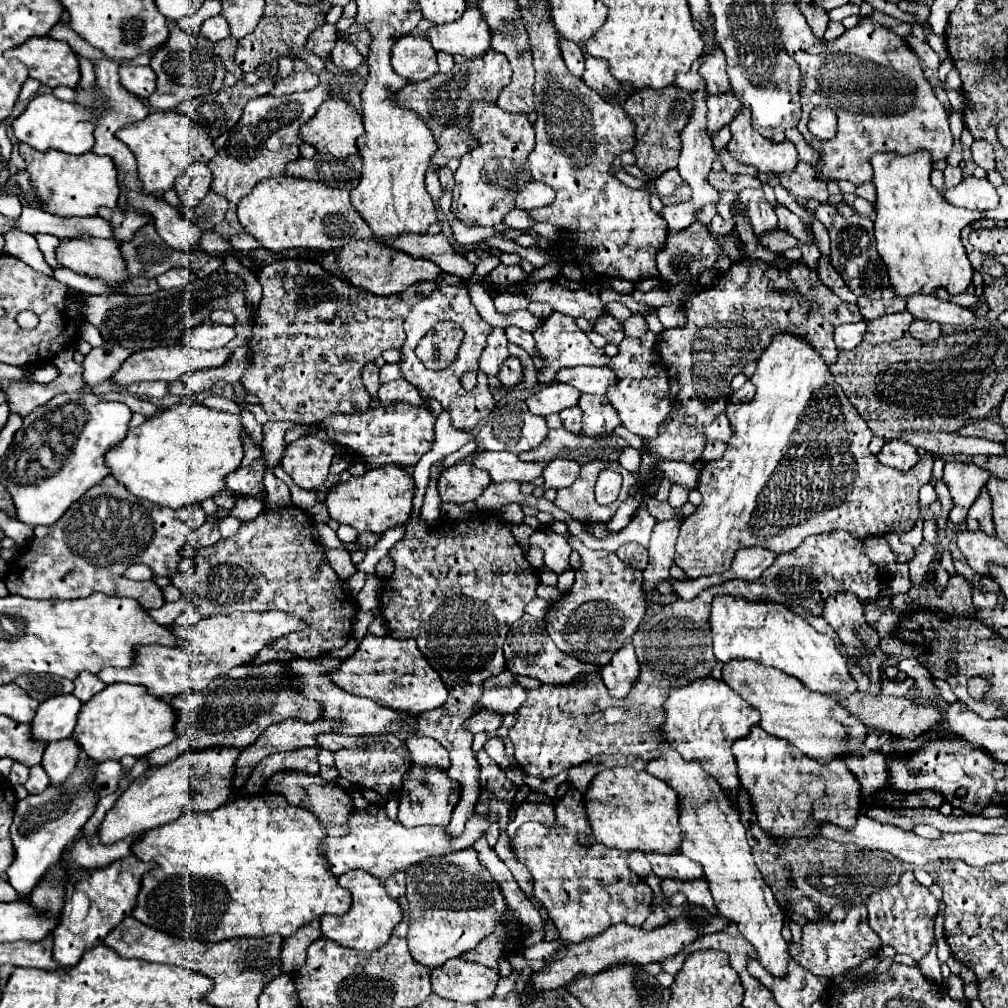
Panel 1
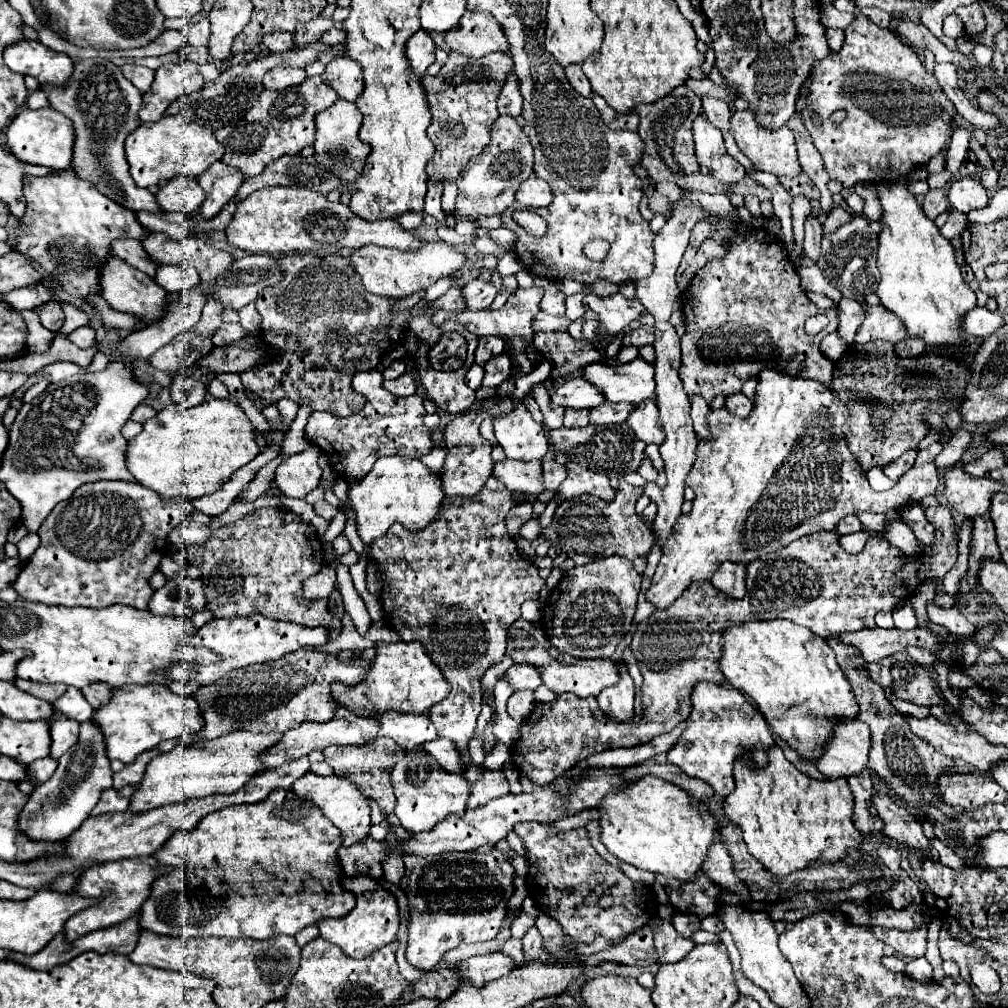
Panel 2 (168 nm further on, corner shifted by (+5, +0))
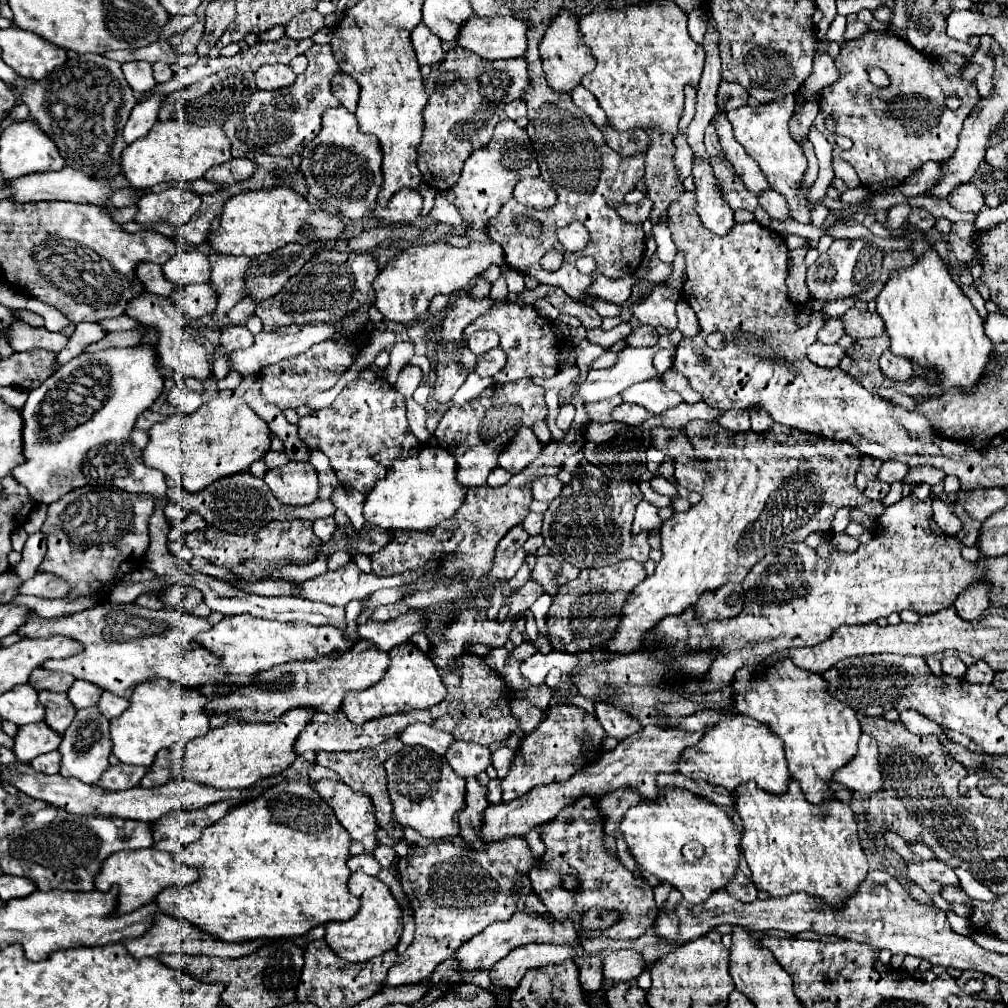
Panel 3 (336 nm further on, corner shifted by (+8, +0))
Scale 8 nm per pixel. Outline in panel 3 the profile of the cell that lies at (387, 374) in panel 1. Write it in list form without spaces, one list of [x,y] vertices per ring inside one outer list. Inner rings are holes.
[[[409,341],[397,342],[390,351],[390,364],[388,368],[384,370],[386,374],[386,380],[394,386],[396,378],[398,378],[398,372],[402,370],[402,366],[405,366],[410,362],[410,359],[414,356],[415,349],[414,344]]]

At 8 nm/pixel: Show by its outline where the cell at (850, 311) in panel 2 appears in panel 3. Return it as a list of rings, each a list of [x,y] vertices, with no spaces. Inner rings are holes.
[[[830,318],[818,332],[818,342],[822,344],[836,344],[844,336],[844,326],[840,318]]]

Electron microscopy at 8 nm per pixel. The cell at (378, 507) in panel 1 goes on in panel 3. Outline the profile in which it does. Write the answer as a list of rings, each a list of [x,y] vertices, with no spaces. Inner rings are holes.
[[[422,446],[416,458],[396,462],[384,480],[378,480],[366,496],[364,518],[388,530],[430,530],[438,522],[452,518],[464,502],[466,486],[456,482],[456,462],[442,446]]]

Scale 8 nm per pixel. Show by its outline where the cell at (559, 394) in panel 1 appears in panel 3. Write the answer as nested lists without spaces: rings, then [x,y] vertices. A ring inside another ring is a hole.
[[[624,348],[618,362],[606,370],[590,370],[588,378],[578,386],[578,398],[584,402],[598,402],[620,394],[624,388],[644,382],[644,378],[658,376],[652,358],[658,348]]]

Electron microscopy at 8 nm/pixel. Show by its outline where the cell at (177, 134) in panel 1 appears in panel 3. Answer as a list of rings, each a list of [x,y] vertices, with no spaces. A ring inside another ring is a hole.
[[[178,120],[156,122],[146,138],[140,138],[124,148],[122,172],[136,188],[152,188],[160,182],[194,182],[206,174],[208,168],[232,160],[230,142],[222,126],[194,126]]]

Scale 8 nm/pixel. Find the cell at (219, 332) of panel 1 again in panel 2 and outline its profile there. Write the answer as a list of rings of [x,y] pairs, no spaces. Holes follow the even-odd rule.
[[[221,324],[221,328],[217,328],[217,332],[213,334],[211,342],[213,346],[225,346],[225,344],[241,340],[245,334],[247,332],[243,330],[241,324]]]

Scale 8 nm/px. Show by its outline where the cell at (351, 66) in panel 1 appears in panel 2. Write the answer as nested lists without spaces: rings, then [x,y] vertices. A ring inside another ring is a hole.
[[[335,58],[327,64],[323,80],[339,94],[339,98],[355,102],[357,94],[363,92],[361,66],[351,58]]]

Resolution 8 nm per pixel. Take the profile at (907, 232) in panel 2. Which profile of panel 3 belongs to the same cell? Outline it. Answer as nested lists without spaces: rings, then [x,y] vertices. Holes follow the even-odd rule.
[[[912,232],[906,238],[912,240],[912,252],[920,256],[918,264],[914,264],[910,270],[898,270],[894,276],[886,282],[884,290],[876,298],[878,314],[884,322],[884,328],[890,336],[890,352],[896,356],[910,358],[920,368],[932,368],[938,376],[938,384],[942,388],[960,388],[964,392],[972,392],[972,388],[978,386],[978,382],[984,376],[984,370],[992,358],[992,342],[984,334],[982,318],[978,316],[976,308],[964,296],[964,292],[958,288],[958,284],[952,280],[948,268],[940,260],[938,252],[930,248],[930,244],[924,240],[922,232]]]

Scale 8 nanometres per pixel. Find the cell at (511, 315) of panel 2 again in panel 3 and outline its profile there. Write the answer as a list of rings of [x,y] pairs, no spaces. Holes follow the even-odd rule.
[[[496,302],[484,316],[476,318],[464,334],[470,336],[476,332],[476,328],[494,330],[500,336],[500,348],[506,352],[506,366],[494,376],[494,382],[514,382],[522,378],[552,378],[558,372],[558,356],[562,350],[562,344],[558,342],[556,334],[551,330],[552,322],[536,312],[530,304],[520,302]]]

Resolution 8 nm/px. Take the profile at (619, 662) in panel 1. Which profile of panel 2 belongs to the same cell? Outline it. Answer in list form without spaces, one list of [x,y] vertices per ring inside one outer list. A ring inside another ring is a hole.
[[[617,660],[617,668],[621,670],[619,682],[611,688],[601,690],[601,694],[597,696],[597,702],[599,702],[599,708],[603,712],[607,712],[609,716],[613,716],[617,720],[629,720],[635,714],[635,710],[633,710],[635,682],[623,660]]]

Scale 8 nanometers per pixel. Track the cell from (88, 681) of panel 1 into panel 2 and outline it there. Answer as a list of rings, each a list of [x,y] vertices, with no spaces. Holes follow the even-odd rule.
[[[93,682],[93,686],[81,688],[81,692],[85,694],[85,700],[87,700],[95,710],[111,698],[111,688],[105,686],[103,682]]]

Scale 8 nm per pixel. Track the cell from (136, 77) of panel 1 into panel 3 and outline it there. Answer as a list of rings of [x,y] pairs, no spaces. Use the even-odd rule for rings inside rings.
[[[124,62],[122,72],[130,88],[138,94],[144,94],[156,86],[150,62]]]

